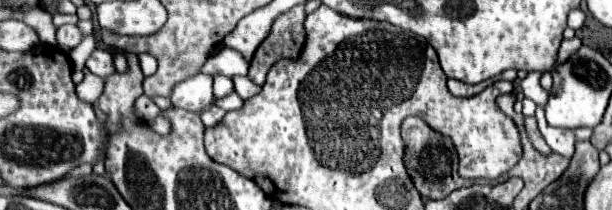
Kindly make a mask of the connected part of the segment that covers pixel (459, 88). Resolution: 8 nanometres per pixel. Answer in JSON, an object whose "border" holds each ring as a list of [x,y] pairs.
{"border":[[[497,77],[488,79],[479,84],[471,85],[470,83],[464,83],[462,81],[456,81],[456,79],[449,78],[447,80],[447,86],[449,91],[456,97],[471,97],[476,93],[484,90],[488,85],[497,81]]]}

